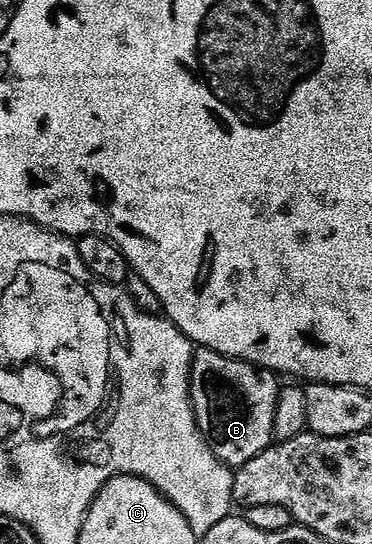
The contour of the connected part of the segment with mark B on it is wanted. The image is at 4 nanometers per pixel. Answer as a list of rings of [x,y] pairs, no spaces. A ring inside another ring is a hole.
[[[197,349],[193,353],[193,368],[189,374],[189,400],[193,402],[193,412],[202,435],[209,441],[209,447],[219,462],[230,469],[247,465],[259,453],[272,447],[275,440],[275,405],[279,390],[278,376],[274,372],[258,369],[241,359],[232,359],[229,355],[220,355],[218,351]]]

